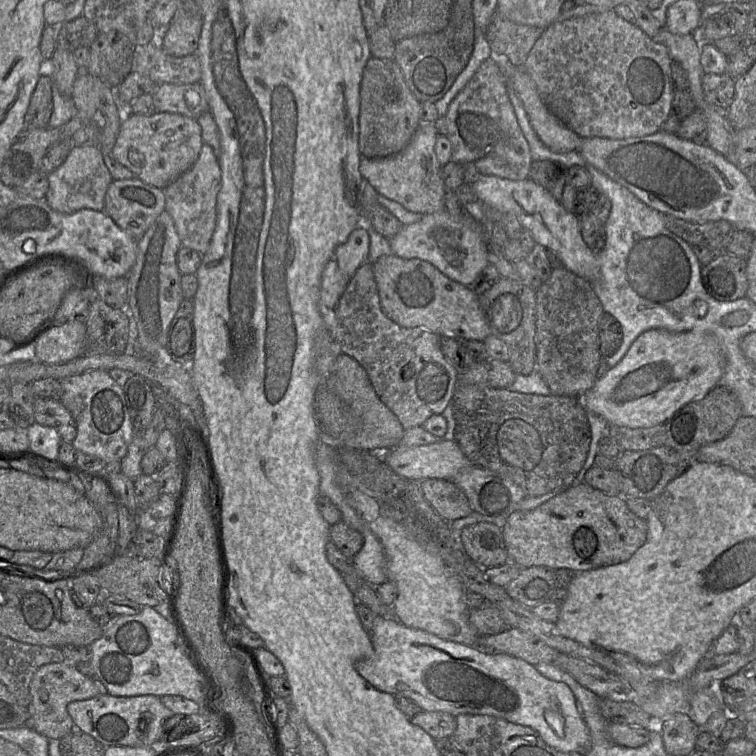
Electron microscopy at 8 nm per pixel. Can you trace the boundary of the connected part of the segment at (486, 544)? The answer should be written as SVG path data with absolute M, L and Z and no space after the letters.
M478 522L464 527L460 539L468 557L483 569L508 562L502 527L491 522Z

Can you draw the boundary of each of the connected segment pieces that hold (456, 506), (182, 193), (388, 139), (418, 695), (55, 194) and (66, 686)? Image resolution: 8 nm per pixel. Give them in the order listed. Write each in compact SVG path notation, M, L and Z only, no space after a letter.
M424 479L420 482L425 499L446 521L454 521L471 514L465 493L453 479Z
M205 144L201 147L199 156L194 165L174 181L169 183L164 189L165 210L171 215L179 239L183 247L193 249L204 255L208 250L212 235L216 226L216 203L217 195L221 187L221 169L218 157L211 146Z
M370 57L360 85L359 152L366 158L386 158L401 152L419 126L421 103L408 88L394 59Z
M376 616L370 634L374 654L355 663L356 671L376 689L412 699L423 711L491 715L535 730L544 742L561 752L584 752L590 743L584 722L570 687L540 674L534 665L511 655L491 652L442 639L427 631L408 627L395 618Z
M74 146L65 161L48 176L47 204L60 213L74 213L81 209L104 211L105 195L113 181L98 146Z
M60 662L45 664L34 673L30 683L30 695L30 726L48 739L61 739L74 731L74 723L67 712L67 705L72 701L96 697L99 692L93 678L80 673L73 663Z

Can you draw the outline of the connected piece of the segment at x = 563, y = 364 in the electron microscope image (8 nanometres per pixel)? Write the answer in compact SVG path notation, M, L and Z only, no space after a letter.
M565 267L553 269L550 278L536 289L536 372L547 383L553 395L577 397L583 400L595 385L603 361L598 323L604 313L592 284Z

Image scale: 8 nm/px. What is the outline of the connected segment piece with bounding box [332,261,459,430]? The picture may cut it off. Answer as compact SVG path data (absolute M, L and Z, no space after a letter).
M369 261L360 265L349 280L335 307L335 317L333 341L340 352L354 358L366 369L378 397L396 415L405 430L422 427L430 416L442 414L450 405L459 383L458 372L443 355L440 336L420 327L401 327L382 312L372 263Z

